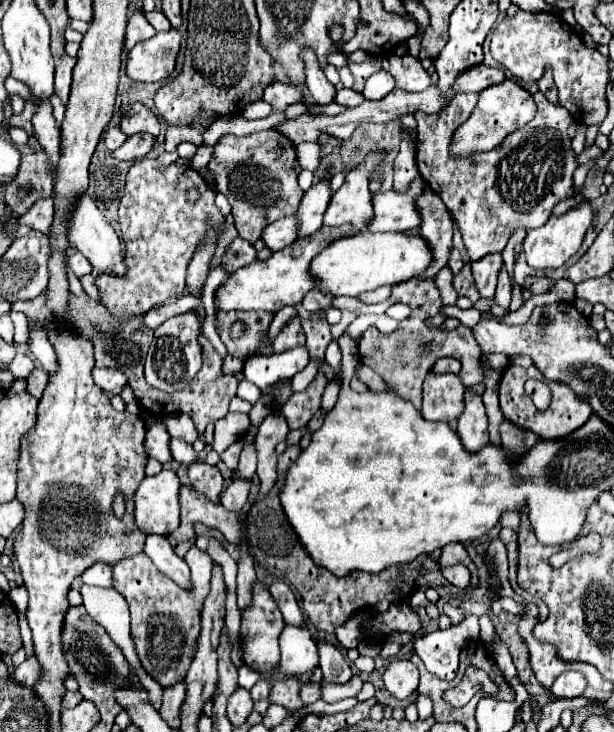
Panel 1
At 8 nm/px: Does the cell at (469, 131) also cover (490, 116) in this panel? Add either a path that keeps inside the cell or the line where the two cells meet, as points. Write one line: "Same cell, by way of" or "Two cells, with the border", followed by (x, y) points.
Same cell, by way of (479, 121)

